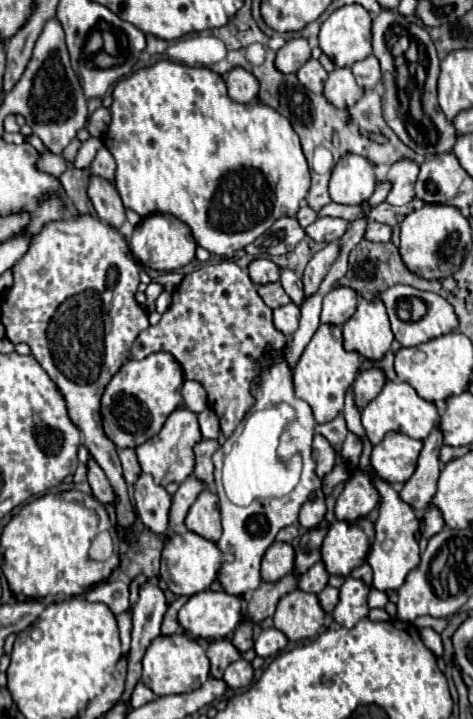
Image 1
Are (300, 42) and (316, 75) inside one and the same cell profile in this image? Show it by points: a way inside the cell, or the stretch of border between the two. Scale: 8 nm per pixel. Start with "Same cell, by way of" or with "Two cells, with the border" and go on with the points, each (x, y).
Two cells, with the border (296, 74), (296, 72), (309, 59), (312, 59)

